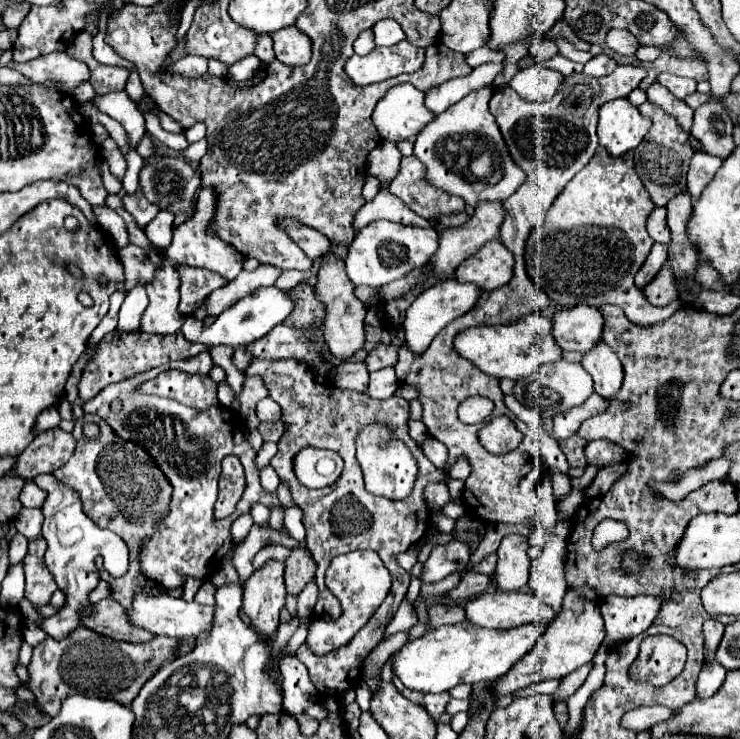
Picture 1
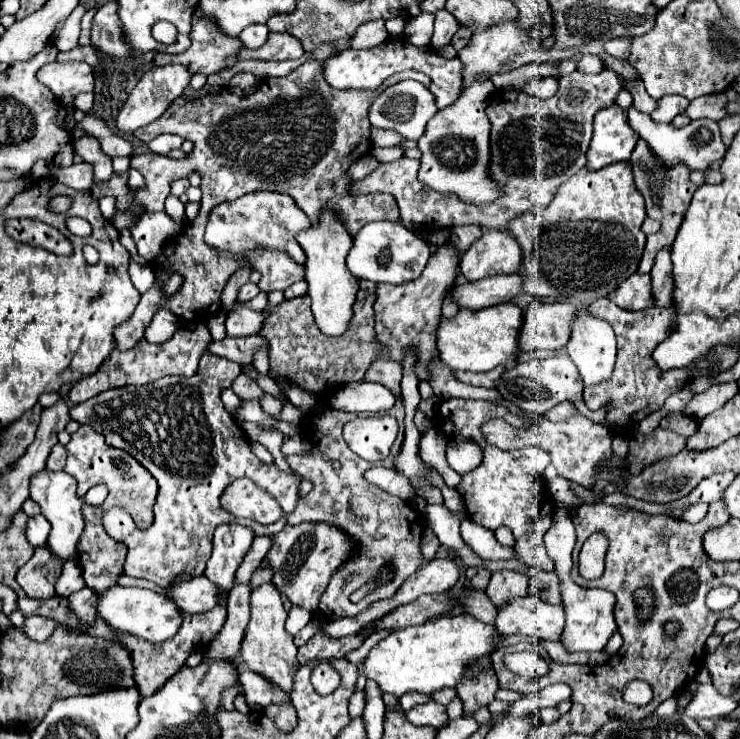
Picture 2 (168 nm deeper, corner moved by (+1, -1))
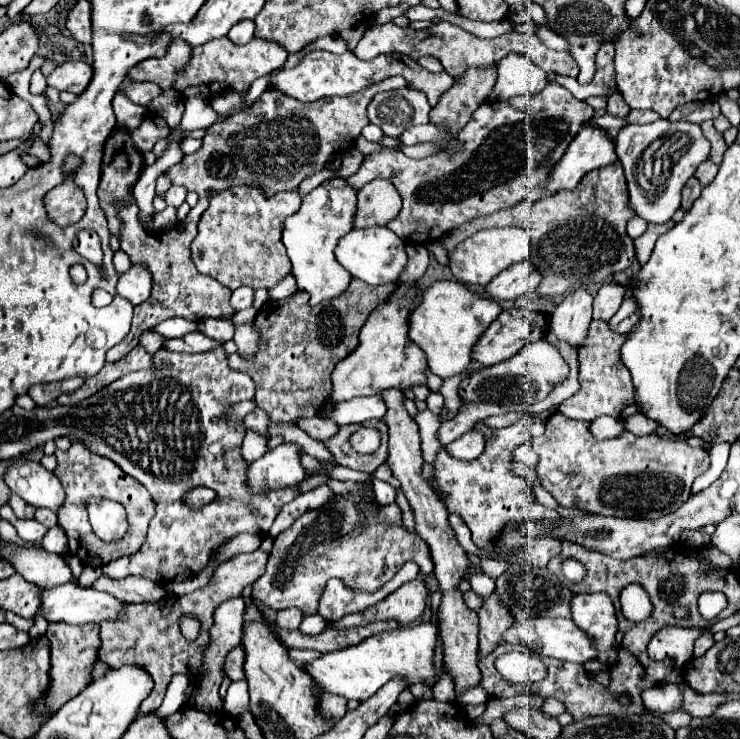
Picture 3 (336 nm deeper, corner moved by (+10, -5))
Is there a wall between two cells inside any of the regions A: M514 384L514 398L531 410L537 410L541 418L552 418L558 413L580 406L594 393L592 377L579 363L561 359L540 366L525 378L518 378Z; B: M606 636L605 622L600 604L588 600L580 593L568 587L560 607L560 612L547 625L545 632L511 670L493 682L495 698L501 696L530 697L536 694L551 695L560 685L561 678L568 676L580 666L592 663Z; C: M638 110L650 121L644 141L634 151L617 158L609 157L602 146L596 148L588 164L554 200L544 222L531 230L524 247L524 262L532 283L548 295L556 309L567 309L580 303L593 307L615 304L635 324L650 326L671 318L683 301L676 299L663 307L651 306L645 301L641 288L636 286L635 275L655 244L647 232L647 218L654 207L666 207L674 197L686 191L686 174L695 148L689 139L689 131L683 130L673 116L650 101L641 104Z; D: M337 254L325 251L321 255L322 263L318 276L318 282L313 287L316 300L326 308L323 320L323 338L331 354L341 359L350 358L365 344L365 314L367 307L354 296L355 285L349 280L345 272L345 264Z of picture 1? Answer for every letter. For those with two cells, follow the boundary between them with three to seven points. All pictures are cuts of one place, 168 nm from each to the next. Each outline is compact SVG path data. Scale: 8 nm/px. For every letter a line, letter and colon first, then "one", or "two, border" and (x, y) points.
A: one
B: two, border (559, 680), (551, 678), (533, 682), (526, 687), (516, 690), (513, 694)
C: two, border (633, 151), (632, 160), (635, 173), (639, 177), (649, 199), (655, 206)
D: one

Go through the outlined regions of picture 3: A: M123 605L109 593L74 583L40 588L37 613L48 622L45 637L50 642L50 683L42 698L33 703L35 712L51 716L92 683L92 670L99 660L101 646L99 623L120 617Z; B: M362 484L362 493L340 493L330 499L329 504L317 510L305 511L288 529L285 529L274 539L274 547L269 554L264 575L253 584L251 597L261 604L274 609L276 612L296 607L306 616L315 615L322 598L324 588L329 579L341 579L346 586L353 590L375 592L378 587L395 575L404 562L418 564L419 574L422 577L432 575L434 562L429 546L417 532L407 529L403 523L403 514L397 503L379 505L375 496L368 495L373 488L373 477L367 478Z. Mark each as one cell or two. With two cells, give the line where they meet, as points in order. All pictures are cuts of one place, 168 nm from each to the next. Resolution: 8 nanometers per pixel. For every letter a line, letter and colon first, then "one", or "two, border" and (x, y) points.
A: two, border (48, 624), (53, 621), (68, 623), (96, 622), (98, 624)
B: one

